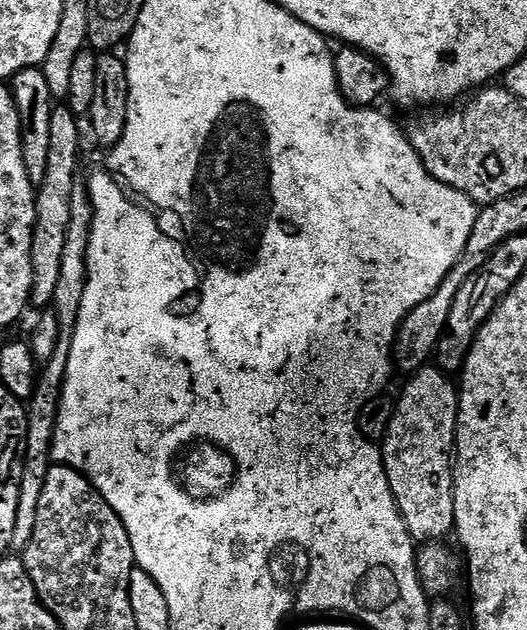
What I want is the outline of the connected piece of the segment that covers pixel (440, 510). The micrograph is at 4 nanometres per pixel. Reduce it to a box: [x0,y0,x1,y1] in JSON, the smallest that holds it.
[380,366,460,542]

